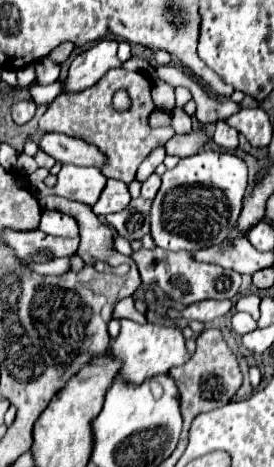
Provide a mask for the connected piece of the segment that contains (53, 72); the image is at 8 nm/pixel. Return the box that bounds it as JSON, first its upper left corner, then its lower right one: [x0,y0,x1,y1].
[35,58,61,84]

